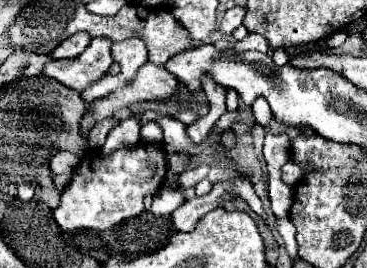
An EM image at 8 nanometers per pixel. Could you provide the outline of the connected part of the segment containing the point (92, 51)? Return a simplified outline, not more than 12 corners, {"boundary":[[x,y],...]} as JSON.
{"boundary":[[93,39],[79,57],[47,61],[43,75],[83,93],[113,63],[111,41]]}

